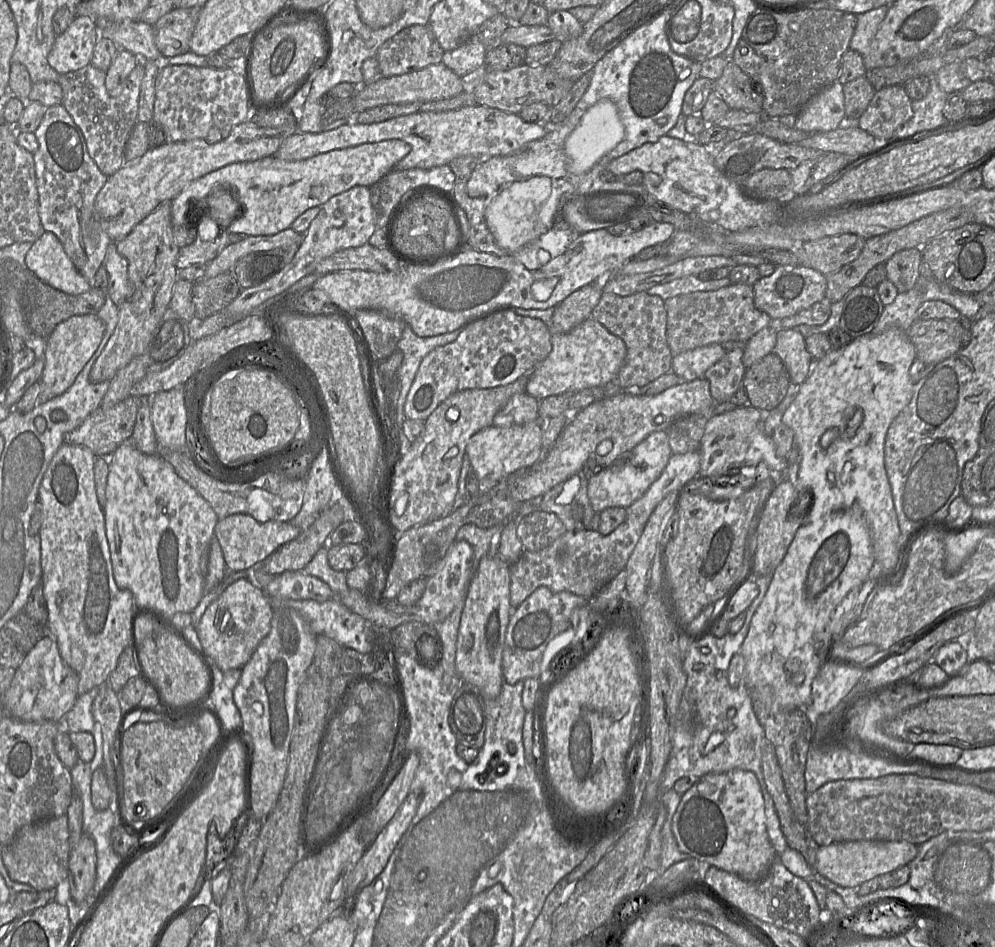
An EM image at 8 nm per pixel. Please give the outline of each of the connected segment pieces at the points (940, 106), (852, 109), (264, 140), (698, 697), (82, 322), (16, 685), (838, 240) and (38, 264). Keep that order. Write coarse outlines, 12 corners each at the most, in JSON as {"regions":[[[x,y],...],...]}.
{"regions":[[[930,78],[929,92],[912,100],[913,116],[894,137],[916,137],[949,122],[948,93]],[[865,77],[843,84],[847,118],[857,120],[876,90]],[[248,120],[216,143],[167,141],[96,196],[113,242],[192,181],[274,156],[289,132]],[[771,576],[734,634],[691,642],[660,790],[686,776],[753,772],[777,854],[790,847],[762,774],[765,731],[740,653]],[[97,314],[59,323],[47,340],[36,406],[66,392],[106,329]],[[42,638],[1,696],[4,713],[60,721],[78,675]],[[847,233],[793,251],[801,266],[829,275],[856,260],[864,238]],[[52,232],[32,243],[25,263],[40,280],[79,295],[91,284]]]}

